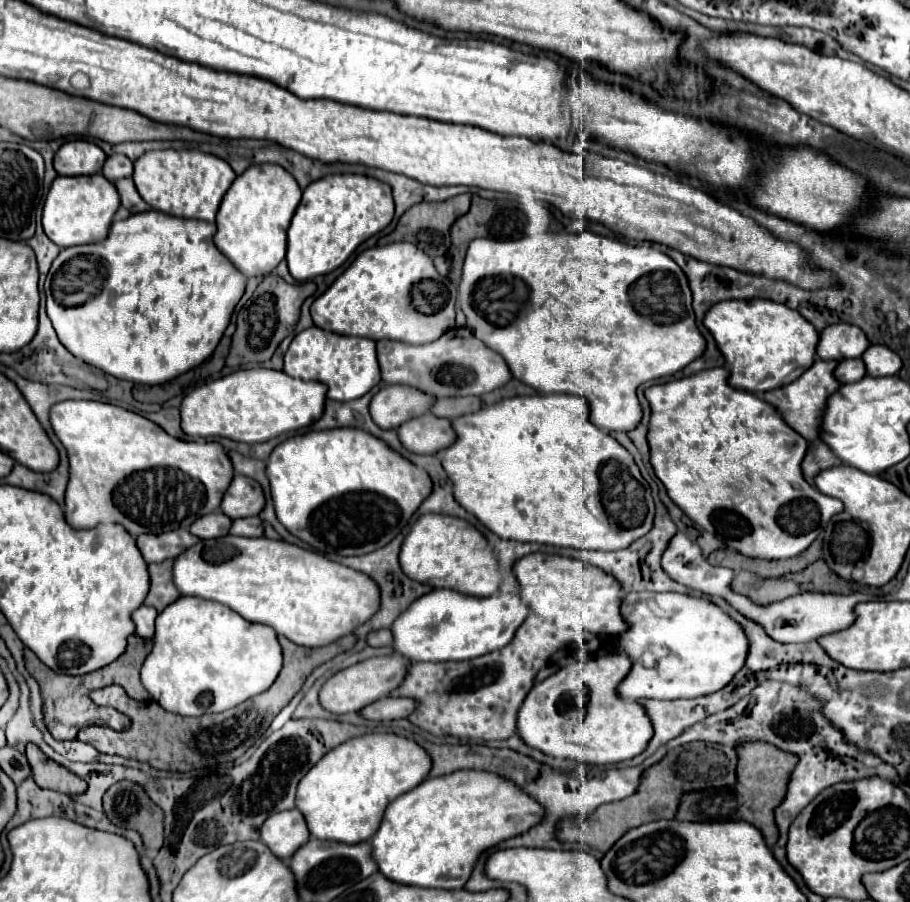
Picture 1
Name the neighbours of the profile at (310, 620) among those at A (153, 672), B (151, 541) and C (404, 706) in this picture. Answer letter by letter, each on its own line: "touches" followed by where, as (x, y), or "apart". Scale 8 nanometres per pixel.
A: touches (234, 611)
B: touches (185, 550)
C: apart

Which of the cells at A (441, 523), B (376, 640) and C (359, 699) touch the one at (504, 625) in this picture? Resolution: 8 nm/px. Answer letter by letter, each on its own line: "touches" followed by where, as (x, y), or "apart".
A: touches (463, 592)
B: touches (392, 635)
C: touches (402, 656)

